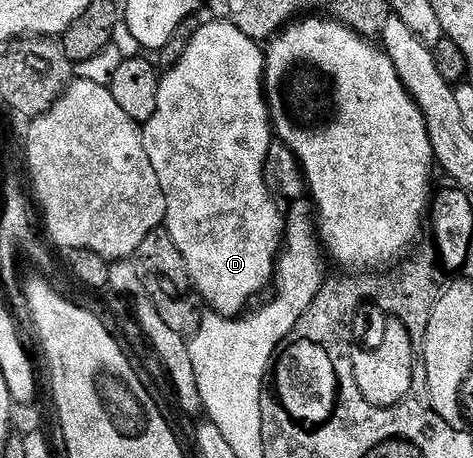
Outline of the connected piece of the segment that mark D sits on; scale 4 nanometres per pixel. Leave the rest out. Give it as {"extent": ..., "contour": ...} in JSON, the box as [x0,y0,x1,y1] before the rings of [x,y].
{"extent":[143,22,287,316],"contour":[[[202,22],[201,28],[187,45],[186,52],[179,58],[178,63],[161,75],[159,105],[155,105],[155,117],[143,124],[143,145],[147,149],[147,157],[151,157],[151,165],[155,165],[155,177],[159,177],[159,185],[167,201],[164,230],[168,231],[171,241],[175,241],[179,253],[183,253],[183,261],[187,261],[191,281],[207,304],[208,310],[218,315],[240,316],[250,306],[248,303],[275,279],[287,219],[283,211],[277,208],[278,200],[270,195],[269,187],[265,183],[265,162],[269,152],[265,134],[268,136],[270,131],[269,106],[265,104],[265,53],[262,44],[247,37],[247,33],[239,33],[239,29],[235,29],[235,25],[230,23]]]}

